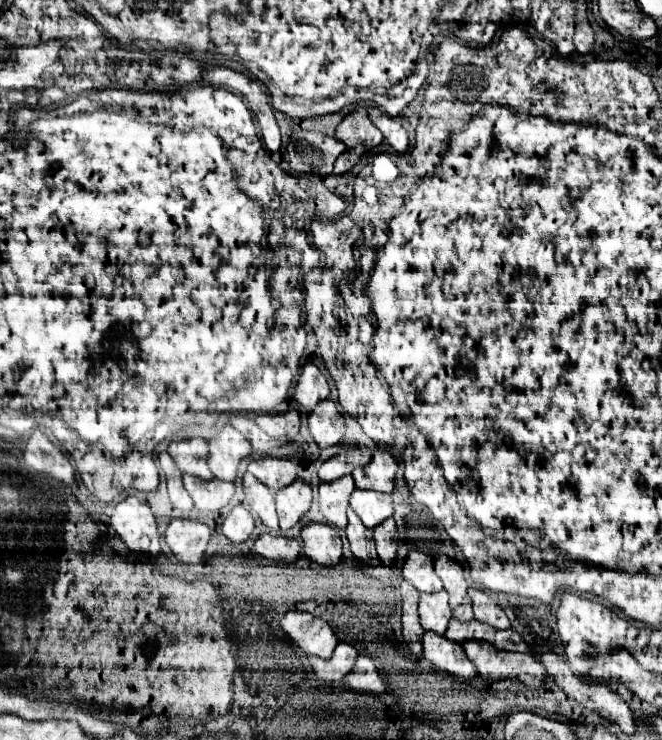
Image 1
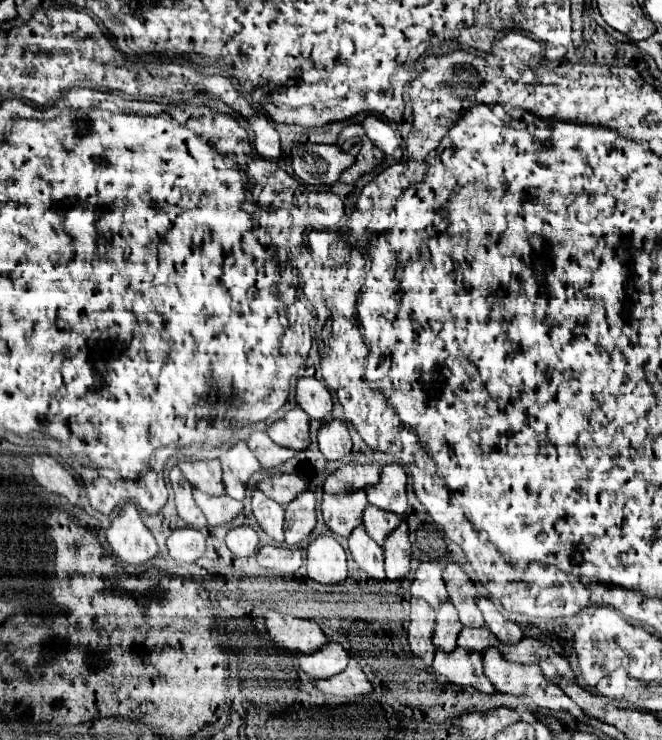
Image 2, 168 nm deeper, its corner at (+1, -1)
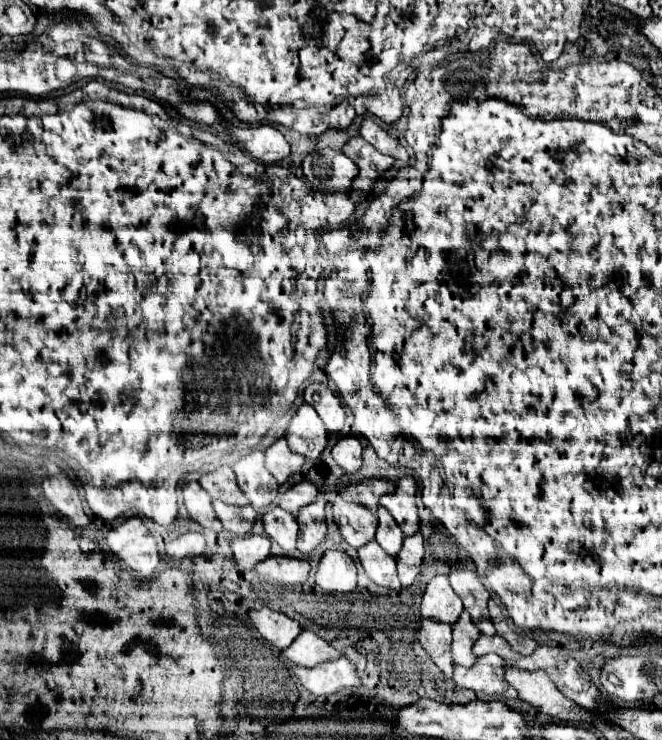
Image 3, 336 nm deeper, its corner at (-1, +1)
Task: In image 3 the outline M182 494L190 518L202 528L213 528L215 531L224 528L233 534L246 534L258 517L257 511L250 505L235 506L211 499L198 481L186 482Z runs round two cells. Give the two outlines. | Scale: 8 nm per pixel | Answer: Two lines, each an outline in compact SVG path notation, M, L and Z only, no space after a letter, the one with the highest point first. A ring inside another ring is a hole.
M198 481L186 482L182 494L184 494L184 506L196 524L200 524L202 528L213 528L215 531L223 528L212 507L210 495L204 491Z
M211 499L211 503L224 530L230 530L233 534L246 534L258 517L257 511L250 505L235 506L217 499Z

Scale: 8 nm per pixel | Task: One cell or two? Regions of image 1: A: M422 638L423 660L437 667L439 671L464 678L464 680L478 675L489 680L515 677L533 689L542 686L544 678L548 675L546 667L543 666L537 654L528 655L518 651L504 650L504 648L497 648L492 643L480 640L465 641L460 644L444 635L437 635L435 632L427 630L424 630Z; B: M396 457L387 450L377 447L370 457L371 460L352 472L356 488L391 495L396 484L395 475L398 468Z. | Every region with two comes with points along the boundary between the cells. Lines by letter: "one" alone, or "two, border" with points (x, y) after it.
A: two, border (462, 644), (461, 648), (465, 656), (473, 664), (478, 674)
B: one

